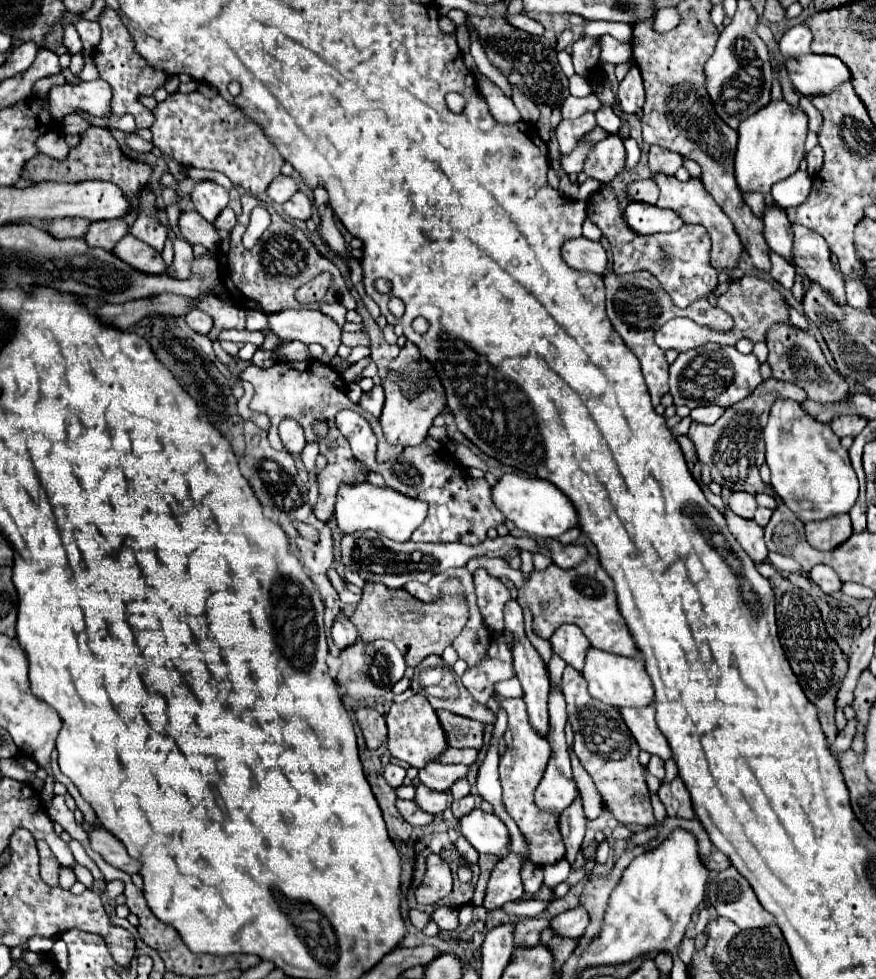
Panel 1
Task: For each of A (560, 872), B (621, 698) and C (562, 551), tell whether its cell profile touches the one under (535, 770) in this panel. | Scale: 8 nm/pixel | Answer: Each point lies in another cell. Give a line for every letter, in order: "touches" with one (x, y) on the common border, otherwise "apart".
A: touches (553, 863)
B: apart
C: apart

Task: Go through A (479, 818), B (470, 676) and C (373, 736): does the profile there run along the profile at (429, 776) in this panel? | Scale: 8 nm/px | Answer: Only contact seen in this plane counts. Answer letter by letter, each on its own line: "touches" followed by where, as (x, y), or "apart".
A: apart
B: apart
C: apart

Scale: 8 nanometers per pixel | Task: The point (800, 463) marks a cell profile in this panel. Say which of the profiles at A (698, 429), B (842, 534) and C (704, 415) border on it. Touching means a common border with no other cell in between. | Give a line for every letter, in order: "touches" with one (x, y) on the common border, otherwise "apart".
A: touches (767, 422)
B: touches (826, 518)
C: apart

